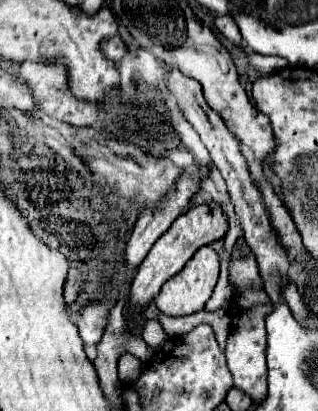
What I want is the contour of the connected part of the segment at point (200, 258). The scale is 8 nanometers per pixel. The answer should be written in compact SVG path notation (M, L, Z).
M203 246L185 264L185 268L177 276L173 276L173 280L165 282L159 296L155 298L155 306L165 316L187 316L187 314L199 312L199 310L203 310L205 302L211 298L217 278L219 278L219 256L215 254L215 250L211 246Z

